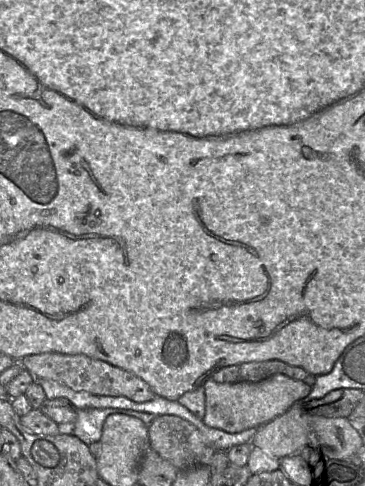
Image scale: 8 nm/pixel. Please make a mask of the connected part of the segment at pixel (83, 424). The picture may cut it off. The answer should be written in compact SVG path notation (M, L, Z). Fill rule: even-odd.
M124 408L82 409L77 410L76 419L73 422L58 424L60 433L74 435L85 444L90 445L100 440L105 419L115 413L136 417L146 425L149 425L155 418L155 415L151 413Z

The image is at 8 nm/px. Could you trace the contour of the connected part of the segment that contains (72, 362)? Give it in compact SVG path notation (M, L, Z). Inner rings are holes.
M56 352L34 354L25 356L20 363L33 376L33 381L54 380L74 391L102 396L122 396L134 402L146 402L156 397L150 386L132 372L82 354L67 355Z

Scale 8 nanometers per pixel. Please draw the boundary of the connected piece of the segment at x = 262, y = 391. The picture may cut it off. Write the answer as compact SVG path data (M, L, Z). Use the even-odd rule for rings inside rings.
M274 374L260 382L217 383L209 378L202 386L205 391L203 423L229 433L239 433L270 422L285 413L295 402L305 398L312 388L284 374Z

